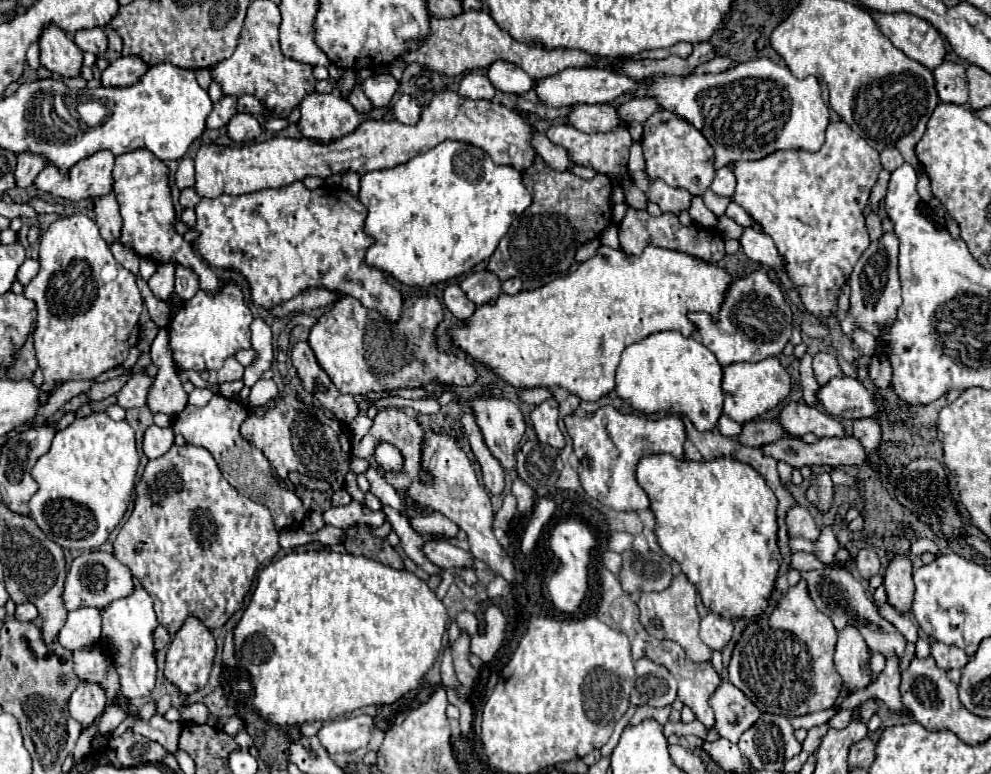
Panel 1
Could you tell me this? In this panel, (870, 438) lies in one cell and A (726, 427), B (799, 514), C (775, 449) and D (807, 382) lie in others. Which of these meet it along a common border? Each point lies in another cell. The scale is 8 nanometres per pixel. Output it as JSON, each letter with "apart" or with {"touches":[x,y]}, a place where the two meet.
{"A":"apart","B":"apart","C":{"touches":[863,446]},"D":"apart"}

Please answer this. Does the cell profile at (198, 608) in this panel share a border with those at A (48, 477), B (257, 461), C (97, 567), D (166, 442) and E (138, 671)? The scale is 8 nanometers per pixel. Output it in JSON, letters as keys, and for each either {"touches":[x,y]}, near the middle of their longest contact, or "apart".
{"A":{"touches":[134,489]},"B":{"touches":[234,487]},"C":{"touches":[123,563]},"D":{"touches":[162,455]},"E":{"touches":[153,604]}}

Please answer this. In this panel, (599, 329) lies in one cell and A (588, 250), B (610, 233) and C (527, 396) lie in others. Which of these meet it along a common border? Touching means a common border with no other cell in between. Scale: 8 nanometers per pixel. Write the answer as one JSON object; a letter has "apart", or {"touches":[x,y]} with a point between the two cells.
{"A":{"touches":[590,257]},"B":{"touches":[609,247]},"C":{"touches":[533,387]}}

